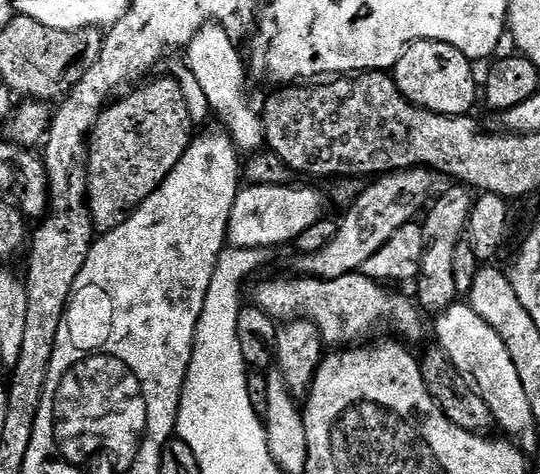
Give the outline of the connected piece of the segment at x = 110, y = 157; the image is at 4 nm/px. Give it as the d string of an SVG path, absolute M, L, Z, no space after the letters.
M158 78L151 86L134 90L127 98L119 97L113 104L107 105L96 120L88 135L90 163L86 197L90 201L90 215L95 231L105 232L120 228L120 224L127 222L140 208L140 204L144 204L144 200L148 200L148 196L152 196L152 192L156 192L160 184L168 180L172 168L180 164L180 156L184 156L184 152L190 147L196 130L196 124L190 118L184 101L182 87L183 83L174 78Z

